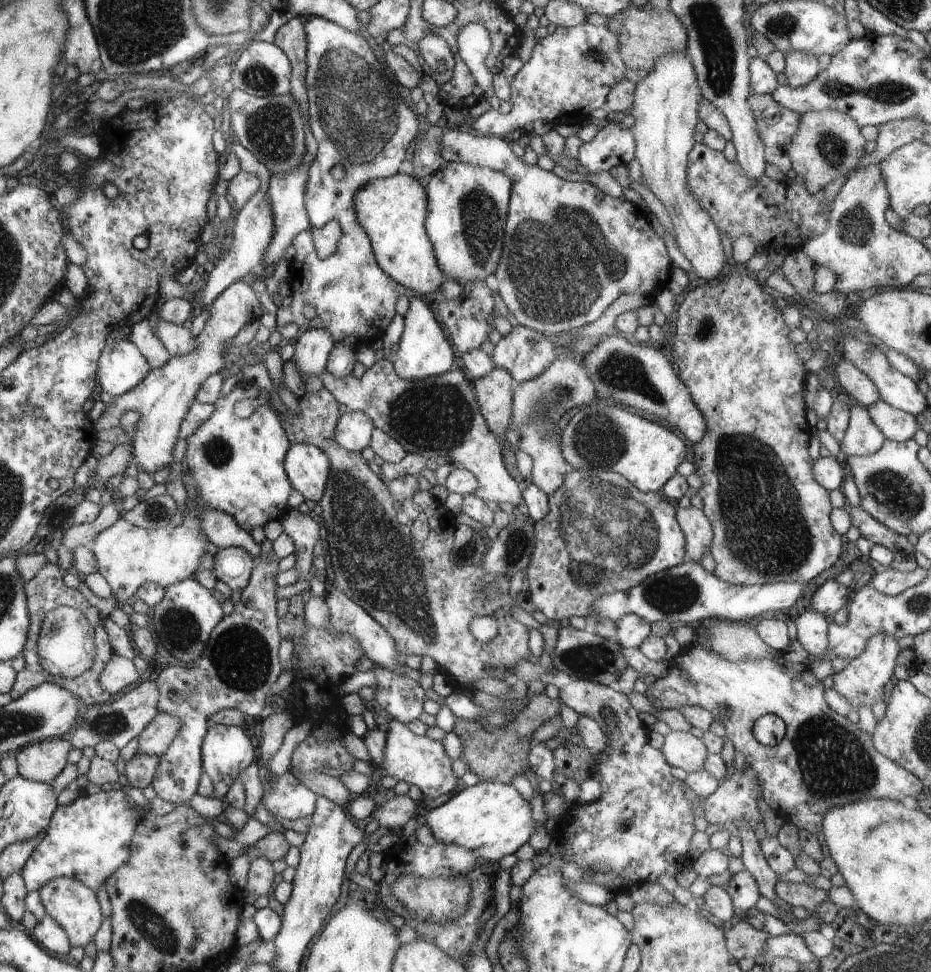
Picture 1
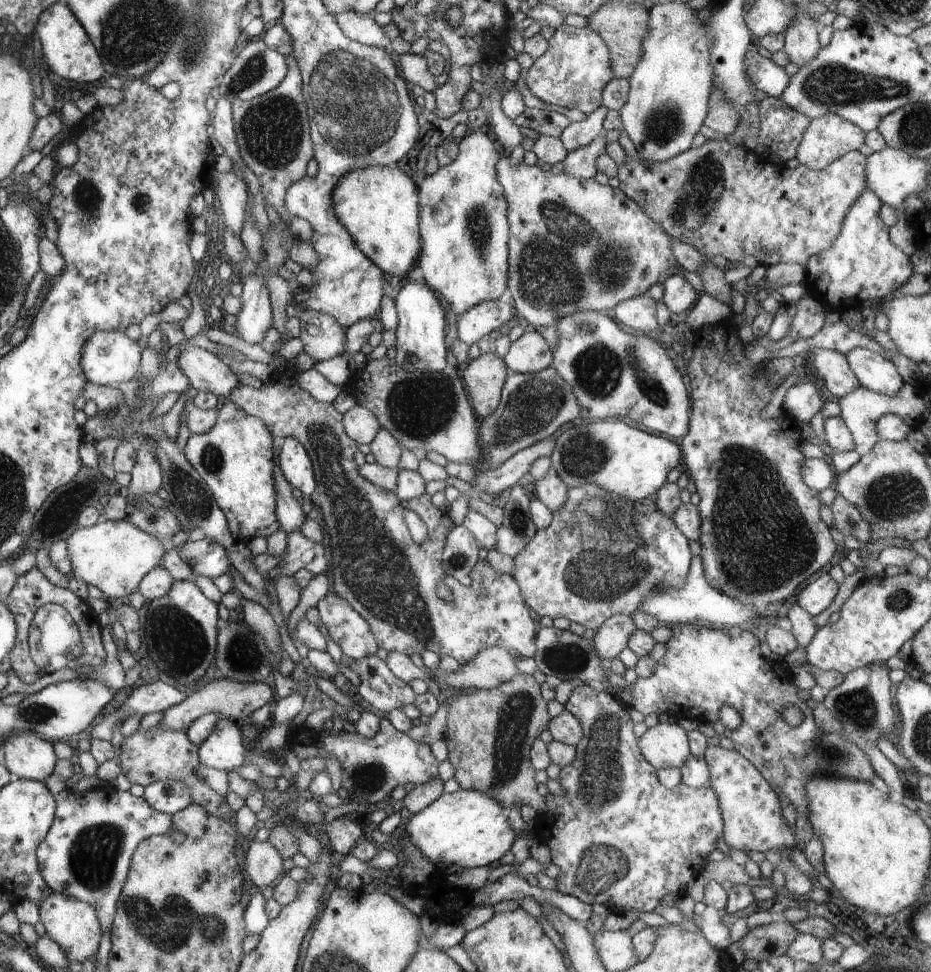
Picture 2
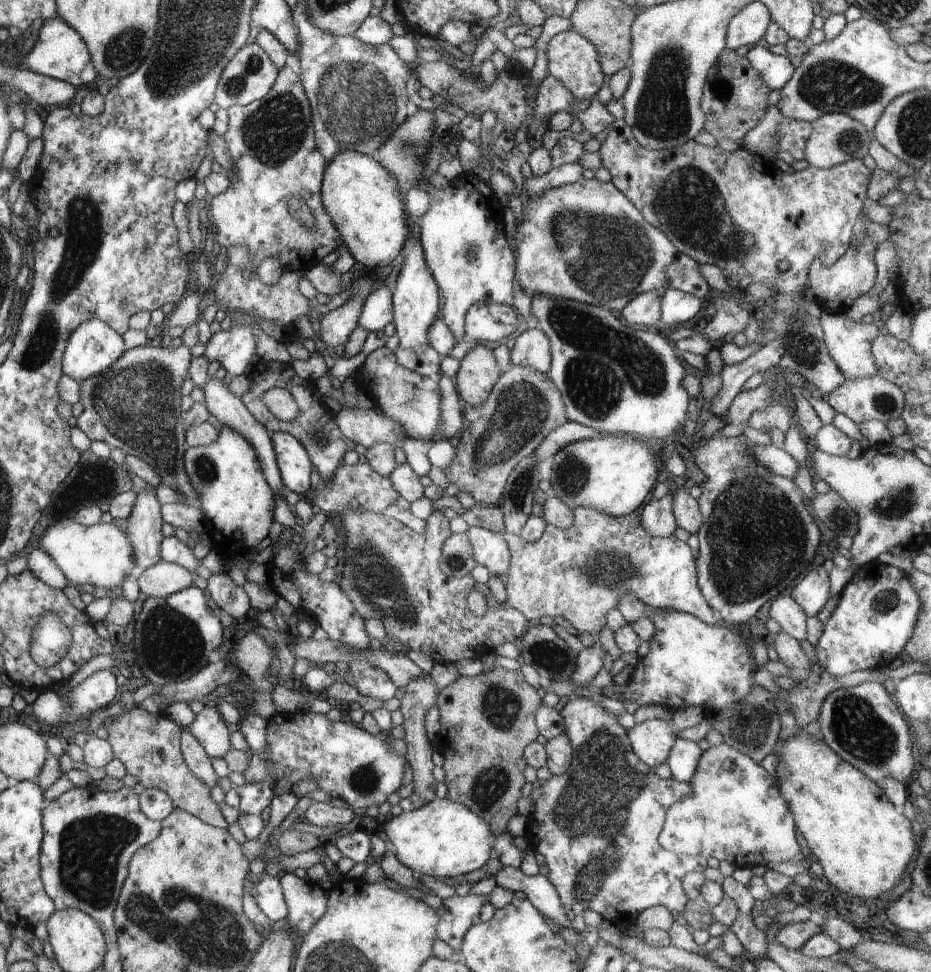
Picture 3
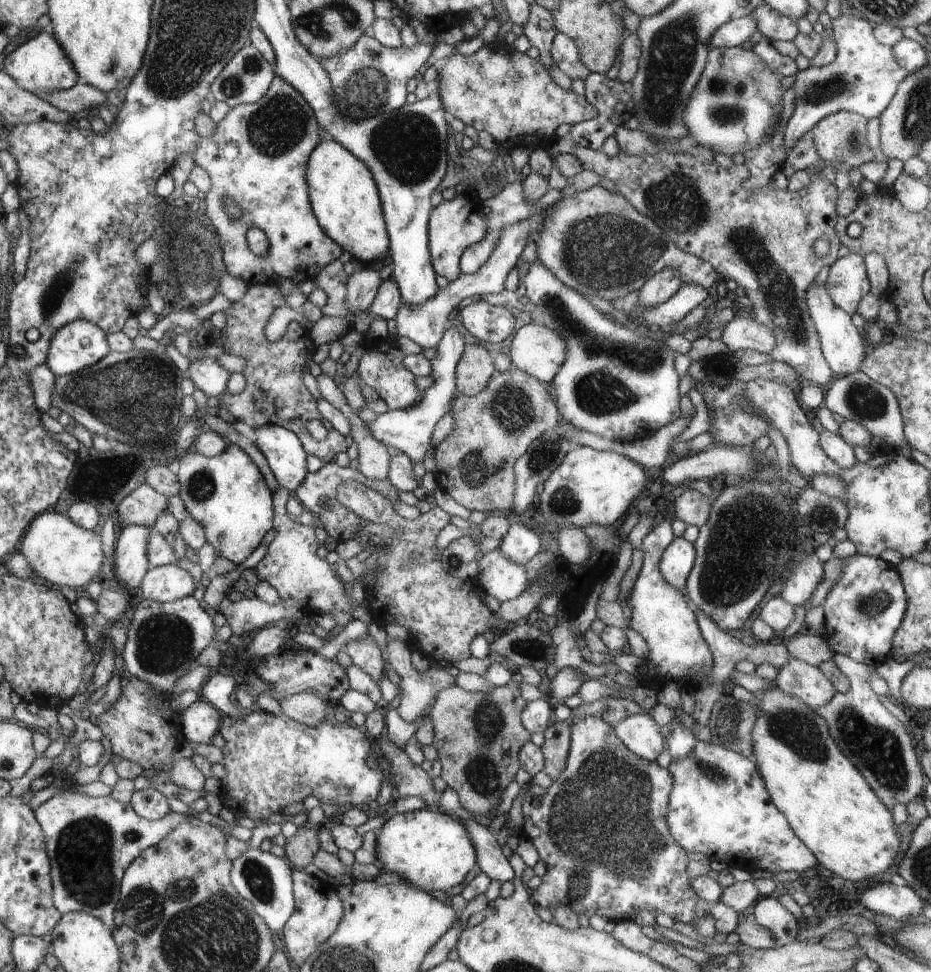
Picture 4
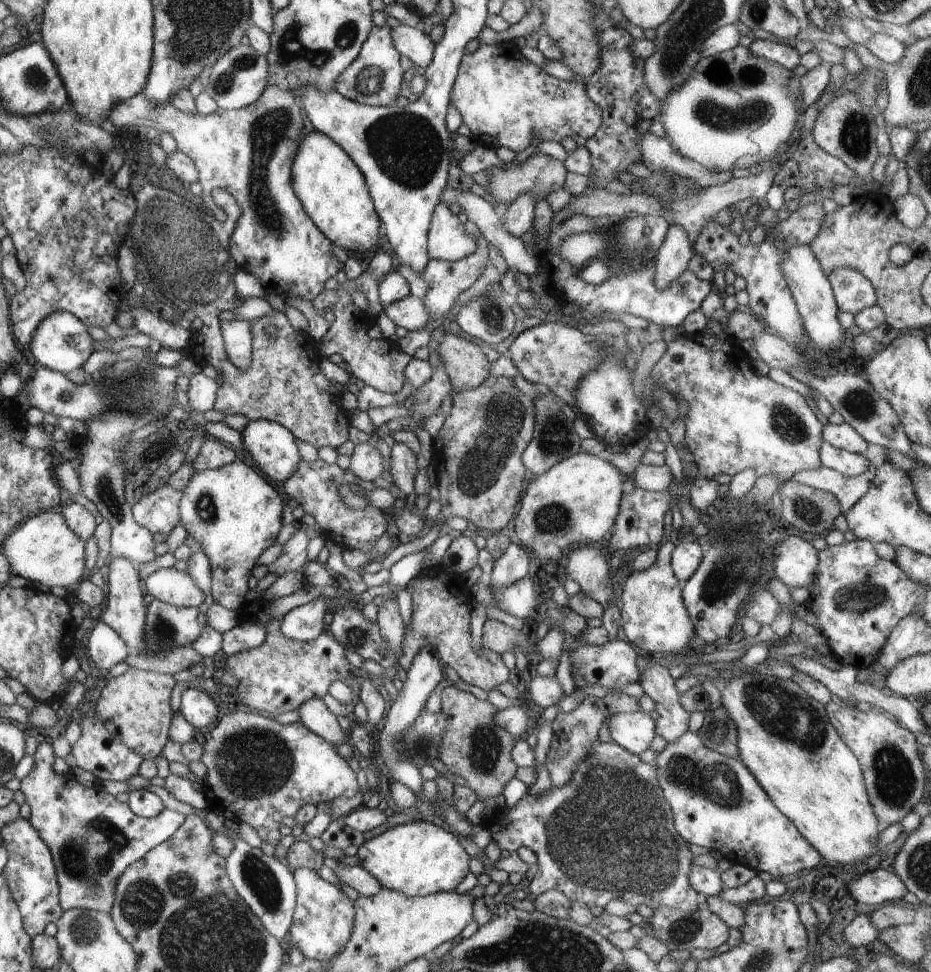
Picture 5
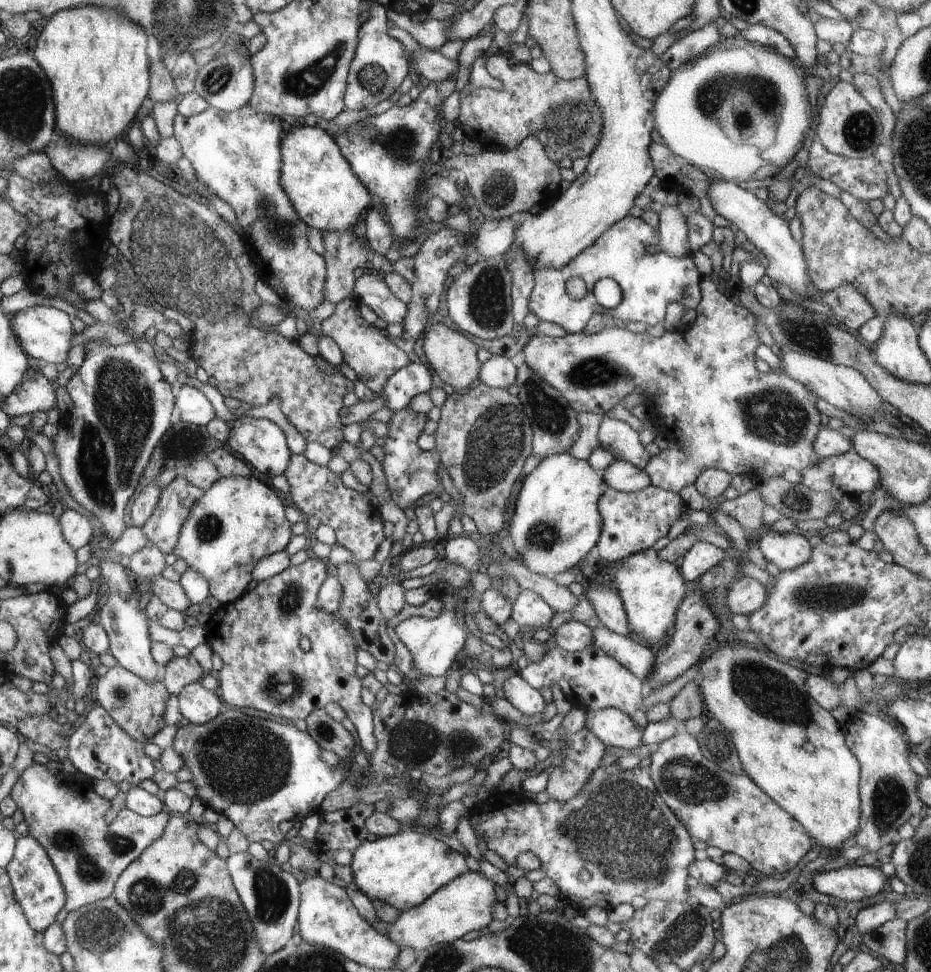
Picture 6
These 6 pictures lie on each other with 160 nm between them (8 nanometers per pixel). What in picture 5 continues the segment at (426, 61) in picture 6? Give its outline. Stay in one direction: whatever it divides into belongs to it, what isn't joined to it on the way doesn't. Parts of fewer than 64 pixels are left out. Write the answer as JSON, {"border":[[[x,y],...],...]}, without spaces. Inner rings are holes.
{"border":[[[401,24],[394,28],[394,44],[402,56],[412,60],[420,68],[427,68],[433,61],[435,45],[428,34],[416,28]]]}

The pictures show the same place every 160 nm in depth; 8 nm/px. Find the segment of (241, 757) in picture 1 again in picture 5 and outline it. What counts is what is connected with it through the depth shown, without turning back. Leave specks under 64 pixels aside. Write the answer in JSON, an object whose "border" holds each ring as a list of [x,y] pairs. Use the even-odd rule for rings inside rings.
{"border":[[[185,689],[181,693],[182,716],[202,733],[214,727],[218,722],[218,706],[203,690]]]}

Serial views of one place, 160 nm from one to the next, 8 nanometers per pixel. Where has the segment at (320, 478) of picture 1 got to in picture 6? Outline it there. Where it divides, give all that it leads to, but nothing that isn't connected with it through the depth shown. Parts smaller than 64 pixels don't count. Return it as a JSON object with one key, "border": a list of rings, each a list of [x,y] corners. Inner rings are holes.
{"border":[[[241,416],[228,421],[229,435],[226,442],[228,448],[236,456],[245,460],[254,470],[255,474],[265,480],[271,480],[276,475],[287,470],[290,460],[290,450],[286,444],[284,432],[269,419]]]}

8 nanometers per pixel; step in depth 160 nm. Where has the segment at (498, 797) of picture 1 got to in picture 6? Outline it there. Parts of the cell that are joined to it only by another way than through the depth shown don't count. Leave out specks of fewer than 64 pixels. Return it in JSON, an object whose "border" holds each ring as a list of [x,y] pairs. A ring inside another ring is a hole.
{"border":[[[404,828],[391,837],[365,840],[354,850],[348,866],[353,882],[371,901],[386,903],[400,912],[420,906],[440,888],[469,871],[465,856],[444,842]]]}

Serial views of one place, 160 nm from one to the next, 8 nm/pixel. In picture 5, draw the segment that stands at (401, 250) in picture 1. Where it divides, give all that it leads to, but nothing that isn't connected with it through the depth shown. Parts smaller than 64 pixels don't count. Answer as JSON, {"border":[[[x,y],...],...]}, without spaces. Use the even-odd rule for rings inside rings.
{"border":[[[312,128],[302,138],[302,148],[298,148],[298,160],[294,163],[294,184],[298,184],[298,196],[306,204],[306,212],[318,220],[318,228],[335,245],[342,246],[357,257],[368,254],[380,238],[380,217],[378,216],[369,185],[358,164],[337,143],[325,133]]]}

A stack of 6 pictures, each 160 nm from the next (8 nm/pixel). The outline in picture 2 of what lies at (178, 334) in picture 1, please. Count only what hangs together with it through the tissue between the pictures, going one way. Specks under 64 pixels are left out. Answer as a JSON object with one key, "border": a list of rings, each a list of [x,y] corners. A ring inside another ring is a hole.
{"border":[[[189,340],[183,345],[186,346],[179,355],[179,368],[188,376],[190,386],[211,392],[221,403],[229,400],[232,390],[240,389],[238,376],[228,364],[218,360],[214,352],[192,346]]]}

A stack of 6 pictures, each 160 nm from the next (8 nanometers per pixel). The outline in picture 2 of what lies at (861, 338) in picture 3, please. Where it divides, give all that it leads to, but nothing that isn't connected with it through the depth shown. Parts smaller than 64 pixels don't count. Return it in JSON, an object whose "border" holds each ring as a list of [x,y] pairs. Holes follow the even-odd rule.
{"border":[[[856,347],[847,352],[845,357],[860,385],[885,395],[891,395],[903,387],[904,381],[896,365],[883,356]]]}

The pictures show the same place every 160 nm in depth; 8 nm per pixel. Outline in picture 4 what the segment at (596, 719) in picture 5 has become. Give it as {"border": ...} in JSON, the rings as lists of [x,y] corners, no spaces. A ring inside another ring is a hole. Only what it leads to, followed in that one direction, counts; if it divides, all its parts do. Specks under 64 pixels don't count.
{"border":[[[568,717],[561,721],[554,719],[542,733],[544,744],[541,749],[545,758],[543,771],[551,780],[557,779],[567,765],[567,756],[571,747],[571,728],[574,719]]]}

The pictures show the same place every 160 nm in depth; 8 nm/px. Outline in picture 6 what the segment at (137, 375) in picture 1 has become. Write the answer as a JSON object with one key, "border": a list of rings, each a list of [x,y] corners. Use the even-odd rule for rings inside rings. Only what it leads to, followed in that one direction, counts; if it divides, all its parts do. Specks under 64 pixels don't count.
{"border":[[[35,305],[13,313],[10,320],[12,332],[28,356],[48,364],[56,364],[61,369],[66,365],[68,353],[72,348],[72,338],[76,335],[69,317],[66,312],[55,307]]]}

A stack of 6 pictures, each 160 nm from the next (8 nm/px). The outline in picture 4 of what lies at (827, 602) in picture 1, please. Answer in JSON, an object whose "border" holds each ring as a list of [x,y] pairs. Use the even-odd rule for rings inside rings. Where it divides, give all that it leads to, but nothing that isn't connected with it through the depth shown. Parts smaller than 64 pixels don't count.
{"border":[[[808,553],[796,570],[787,577],[786,585],[781,589],[781,597],[794,607],[804,604],[822,582],[824,575],[820,558],[815,553]]]}

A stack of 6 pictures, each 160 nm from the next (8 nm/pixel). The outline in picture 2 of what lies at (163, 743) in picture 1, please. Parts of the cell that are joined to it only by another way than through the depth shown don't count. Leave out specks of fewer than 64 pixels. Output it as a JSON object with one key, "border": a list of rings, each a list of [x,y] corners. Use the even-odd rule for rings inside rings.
{"border":[[[228,677],[215,678],[211,681],[198,692],[192,692],[180,704],[169,708],[163,716],[160,726],[173,731],[185,731],[197,718],[208,713],[218,713],[230,720],[244,722],[252,712],[266,706],[275,698],[274,687],[265,682],[243,683]]]}

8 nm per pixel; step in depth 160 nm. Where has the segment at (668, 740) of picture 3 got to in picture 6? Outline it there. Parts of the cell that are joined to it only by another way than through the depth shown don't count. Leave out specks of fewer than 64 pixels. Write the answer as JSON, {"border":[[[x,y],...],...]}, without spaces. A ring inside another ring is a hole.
{"border":[[[617,708],[584,710],[585,726],[607,747],[615,746],[629,751],[631,748],[642,745],[644,729],[641,729],[630,716],[626,716]]]}

